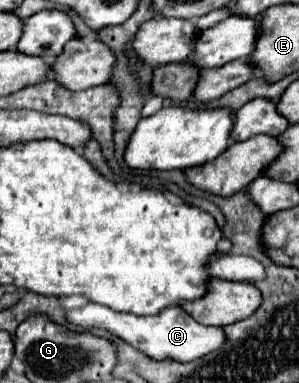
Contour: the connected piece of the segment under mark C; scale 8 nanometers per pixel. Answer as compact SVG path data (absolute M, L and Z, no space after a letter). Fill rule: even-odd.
M87 303L81 309L69 309L67 321L73 325L79 325L83 329L105 329L111 335L127 341L141 353L145 353L151 359L173 359L173 361L193 361L197 357L203 357L211 351L217 351L225 343L225 333L221 327L207 327L191 319L181 307L173 305L173 309L163 309L163 313L157 313L153 317L137 317L133 313L117 313L105 305Z

